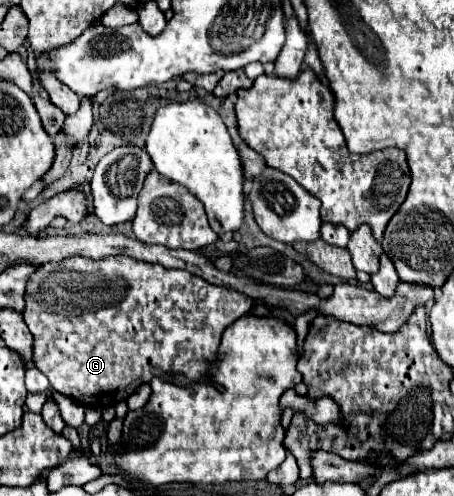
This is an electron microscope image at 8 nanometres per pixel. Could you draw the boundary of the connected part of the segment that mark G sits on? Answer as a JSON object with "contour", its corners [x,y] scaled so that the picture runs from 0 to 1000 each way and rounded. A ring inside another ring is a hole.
{"contour":[[[143,520],[130,528],[99,528],[86,532],[86,540],[64,556],[59,565],[59,581],[55,581],[55,621],[51,621],[51,641],[55,653],[64,657],[68,673],[73,673],[73,734],[108,762],[108,774],[139,798],[174,810],[178,819],[200,819],[200,823],[236,823],[249,819],[258,810],[271,810],[289,798],[293,778],[306,774],[324,774],[333,766],[333,750],[346,758],[363,758],[368,750],[381,750],[381,758],[390,758],[390,774],[403,778],[425,778],[434,770],[447,770],[460,762],[460,734],[478,722],[482,710],[482,690],[487,690],[487,673],[500,657],[509,657],[522,641],[540,637],[553,621],[557,621],[557,605],[548,597],[540,597],[535,589],[509,585],[509,581],[491,581],[491,577],[474,577],[438,556],[425,556],[416,548],[403,544],[372,544],[359,540],[355,532],[324,532],[315,524],[297,524],[297,520],[222,520],[222,524],[196,524],[196,520]]]}

